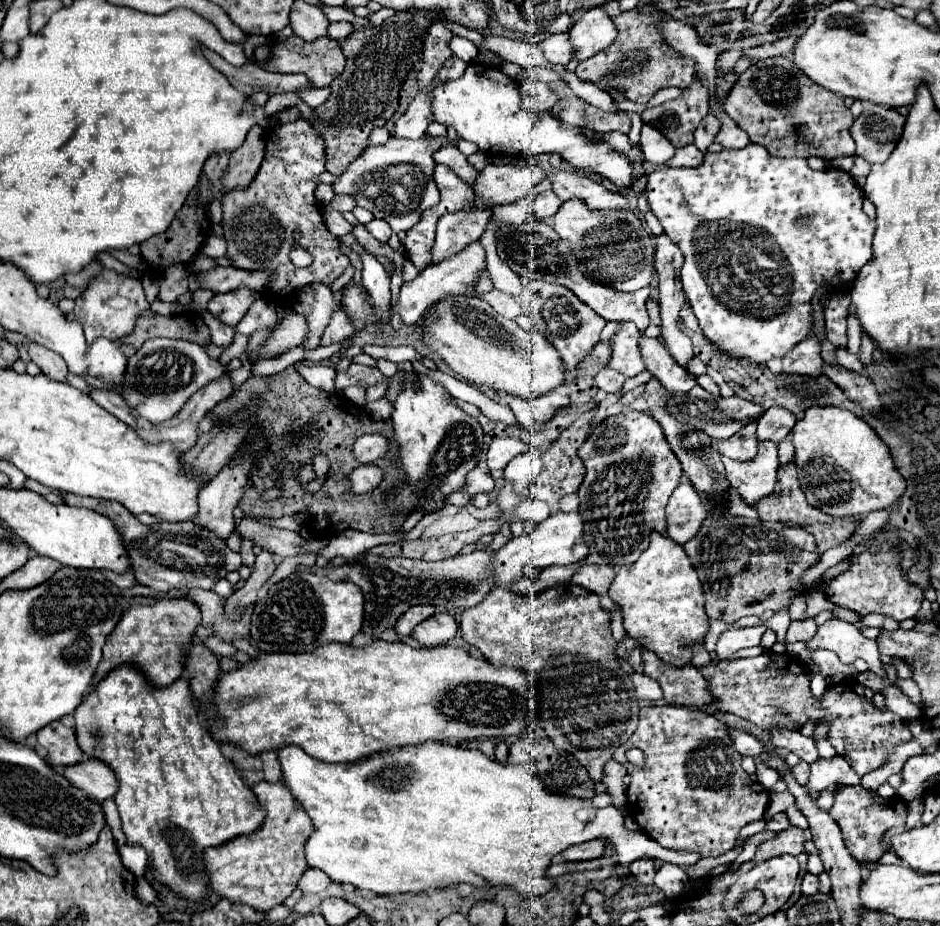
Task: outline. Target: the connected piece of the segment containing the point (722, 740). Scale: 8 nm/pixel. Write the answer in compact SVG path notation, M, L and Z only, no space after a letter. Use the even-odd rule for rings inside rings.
M660 705L660 707L642 707L640 713L638 713L638 717L640 717L638 729L636 729L634 735L626 741L626 745L618 747L616 753L614 753L614 759L620 761L620 763L628 769L628 775L632 777L632 783L630 783L630 787L626 789L626 809L628 809L628 813L634 817L634 821L640 825L640 829L642 829L648 837L652 837L654 841L658 841L658 843L660 843L662 847L666 847L666 849L674 849L674 851L694 851L694 853L698 853L702 859L706 859L706 857L720 857L722 853L726 853L728 849L732 849L732 847L736 845L736 839L738 839L740 831L742 831L748 823L762 819L762 815L764 815L764 811L766 811L766 807L768 807L768 791L766 791L760 783L752 781L752 777L742 769L742 755L740 755L738 751L734 751L734 739L730 737L728 725L720 723L714 715L710 715L710 713L706 713L706 711L698 709L698 707ZM628 747L638 747L638 749L644 751L644 755L646 755L646 765L644 765L644 769L632 767L632 765L626 761L624 751L626 751Z

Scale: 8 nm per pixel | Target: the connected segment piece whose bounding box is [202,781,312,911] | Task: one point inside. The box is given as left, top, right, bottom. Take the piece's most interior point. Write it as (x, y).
(261, 869)

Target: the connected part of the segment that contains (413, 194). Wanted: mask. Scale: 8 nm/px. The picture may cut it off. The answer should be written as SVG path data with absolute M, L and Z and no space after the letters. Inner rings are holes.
M446 135L442 137L422 137L416 141L410 139L388 139L386 145L368 147L350 167L336 177L332 189L336 195L350 195L356 199L358 207L364 207L374 213L374 217L384 219L394 233L408 231L414 227L424 209L438 203L440 195L434 183L434 153L438 147L456 145Z

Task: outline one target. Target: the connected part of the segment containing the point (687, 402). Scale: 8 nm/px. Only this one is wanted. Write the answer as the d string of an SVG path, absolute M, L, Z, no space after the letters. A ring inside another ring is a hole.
M700 385L690 389L686 395L668 393L666 411L670 411L670 415L674 415L674 419L678 419L680 423L694 427L710 437L716 437L716 439L728 439L730 435L740 431L748 421L758 419L764 413L764 409L760 405L754 405L752 401L746 401L742 397L736 397L736 395L730 399L714 399L708 391L700 389Z

